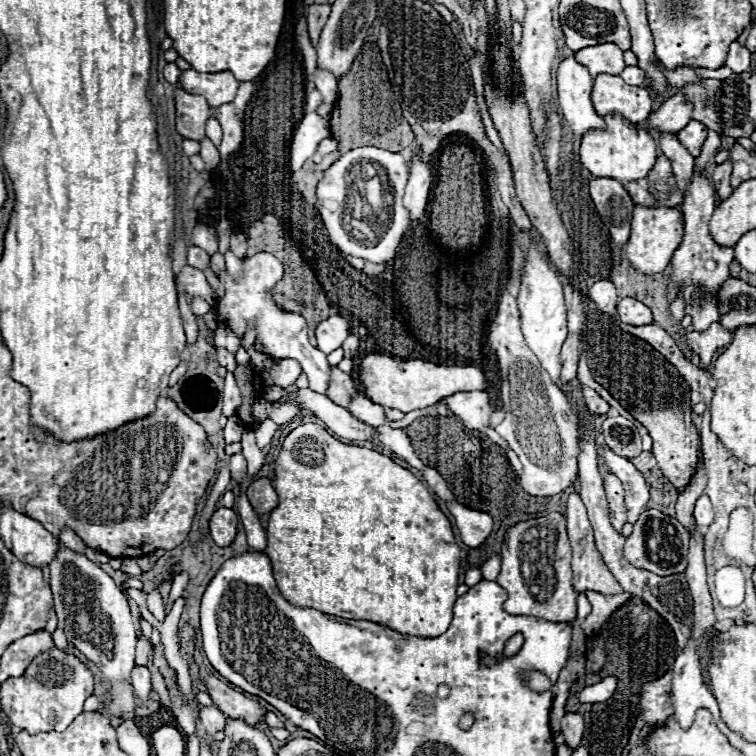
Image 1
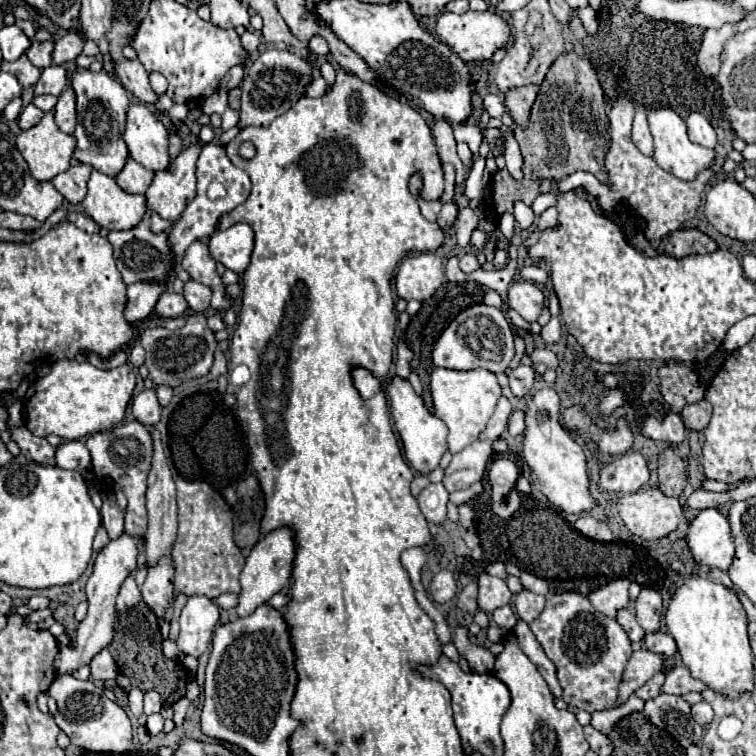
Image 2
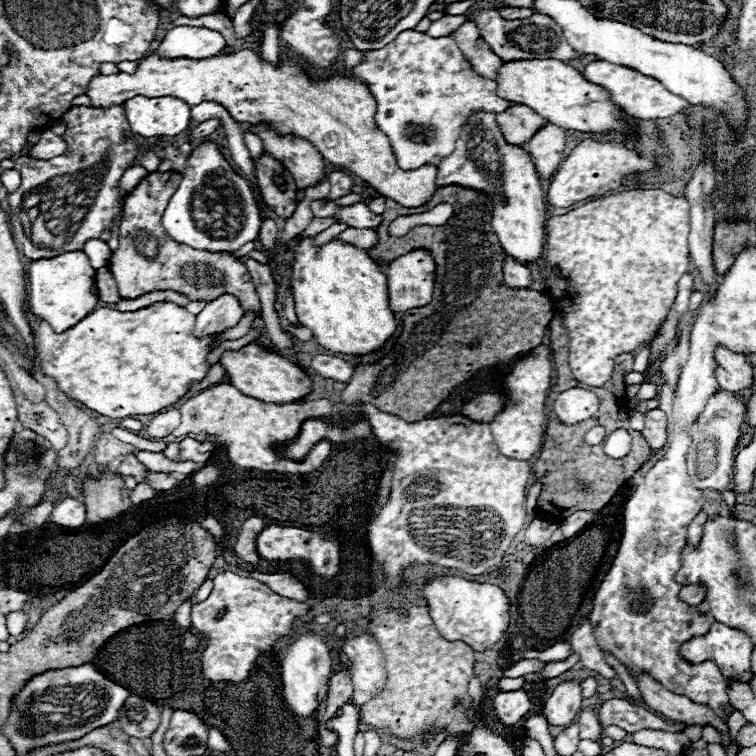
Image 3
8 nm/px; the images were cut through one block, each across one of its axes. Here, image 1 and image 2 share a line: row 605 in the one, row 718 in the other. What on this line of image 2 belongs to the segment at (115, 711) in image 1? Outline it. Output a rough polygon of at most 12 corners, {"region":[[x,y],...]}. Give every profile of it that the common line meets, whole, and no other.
{"region":[[58,676],[56,724],[88,752],[132,748],[126,712],[92,680]]}

